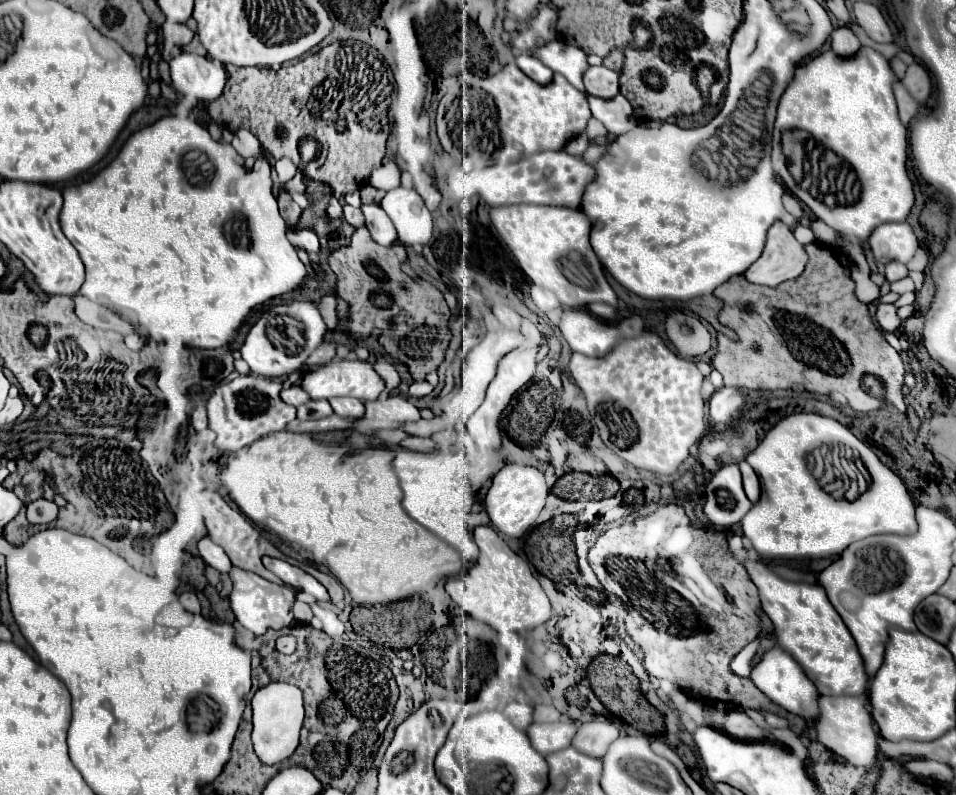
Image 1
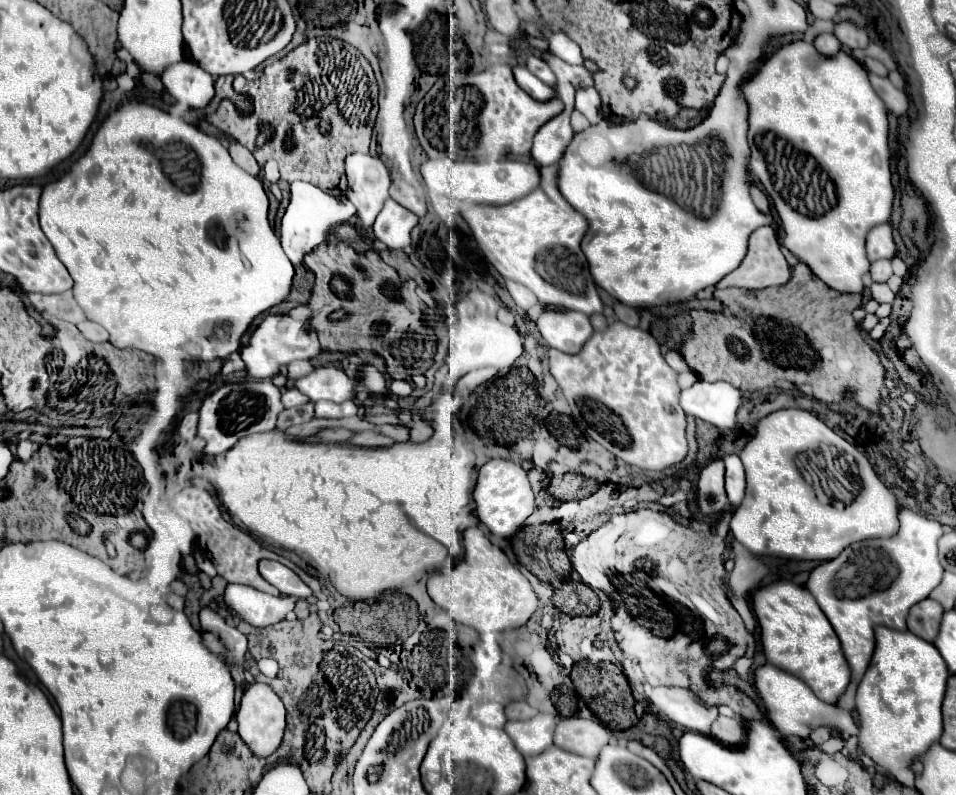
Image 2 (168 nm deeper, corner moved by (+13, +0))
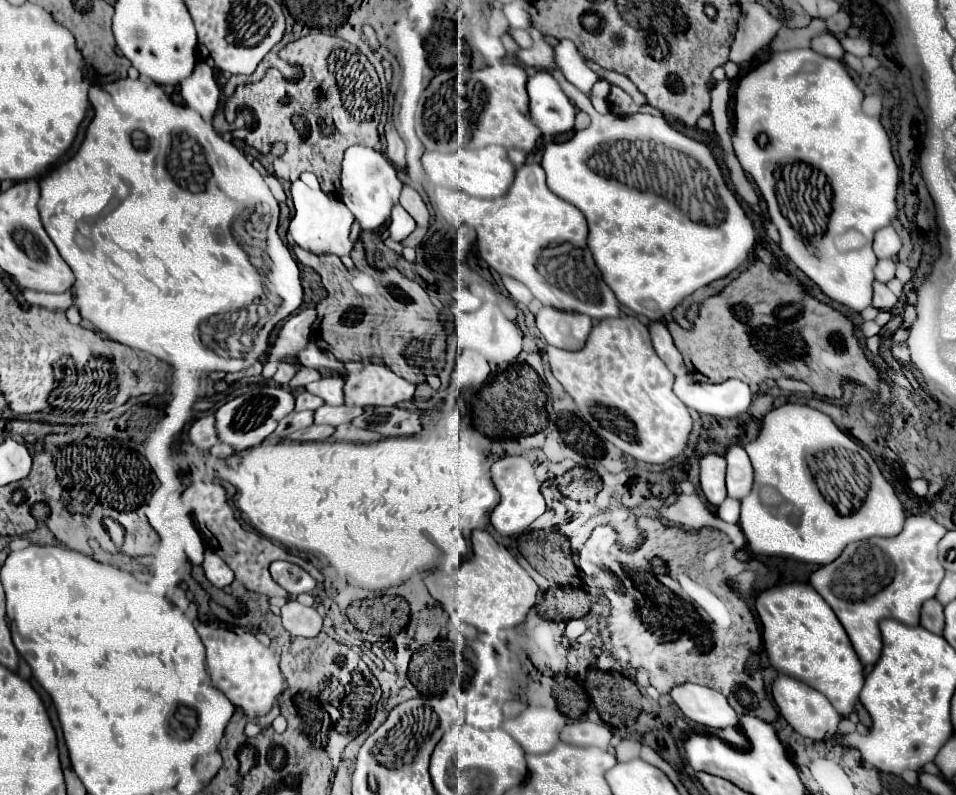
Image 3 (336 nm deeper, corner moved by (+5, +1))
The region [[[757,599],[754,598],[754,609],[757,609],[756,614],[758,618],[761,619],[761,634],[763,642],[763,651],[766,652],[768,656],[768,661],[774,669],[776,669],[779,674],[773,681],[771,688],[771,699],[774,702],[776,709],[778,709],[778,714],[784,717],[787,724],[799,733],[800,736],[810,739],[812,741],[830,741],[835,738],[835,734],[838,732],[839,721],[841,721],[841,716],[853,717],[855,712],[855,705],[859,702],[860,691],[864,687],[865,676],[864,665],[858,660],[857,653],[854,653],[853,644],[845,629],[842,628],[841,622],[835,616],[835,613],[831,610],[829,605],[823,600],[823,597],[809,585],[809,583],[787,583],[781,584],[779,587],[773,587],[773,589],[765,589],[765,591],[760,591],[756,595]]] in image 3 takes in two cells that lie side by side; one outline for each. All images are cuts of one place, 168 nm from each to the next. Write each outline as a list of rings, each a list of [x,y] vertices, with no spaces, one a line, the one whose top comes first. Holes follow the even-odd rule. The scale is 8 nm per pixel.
[[[809,583],[781,584],[760,591],[754,609],[761,619],[763,651],[779,674],[804,681],[829,699],[843,717],[853,717],[864,687],[864,665],[854,653],[853,644],[841,622],[823,597]]]
[[[778,674],[773,681],[771,694],[778,714],[784,717],[787,724],[800,736],[812,741],[830,741],[835,738],[842,715],[835,710],[823,693],[798,678]]]

